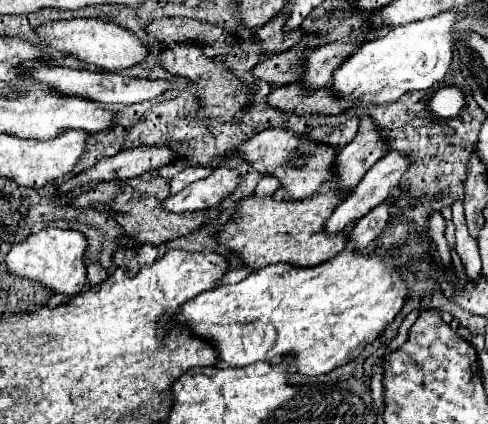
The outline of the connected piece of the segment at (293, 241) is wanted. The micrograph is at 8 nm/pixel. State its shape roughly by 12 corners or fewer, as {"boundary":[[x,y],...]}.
{"boundary":[[350,189],[246,197],[218,233],[244,265],[332,259],[326,219]]}

